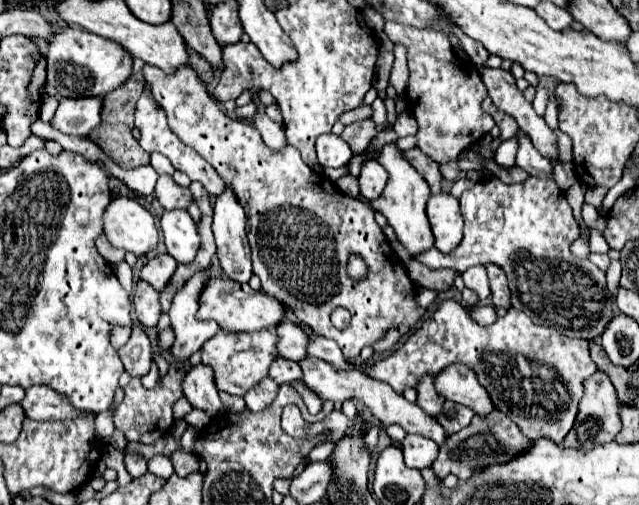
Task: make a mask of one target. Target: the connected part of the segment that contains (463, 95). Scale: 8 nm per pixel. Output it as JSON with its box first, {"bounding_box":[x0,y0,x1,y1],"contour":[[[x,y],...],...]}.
{"bounding_box":[384,21,494,163],"contour":[[[386,21],[384,33],[394,43],[402,43],[408,51],[408,101],[410,111],[418,121],[418,149],[432,157],[436,163],[448,163],[460,155],[460,151],[474,145],[484,133],[492,131],[494,119],[482,111],[482,101],[488,91],[480,79],[478,69],[460,61],[448,37],[438,31],[422,31],[414,27],[404,27],[394,21]]]}

